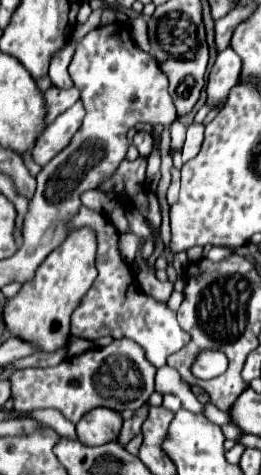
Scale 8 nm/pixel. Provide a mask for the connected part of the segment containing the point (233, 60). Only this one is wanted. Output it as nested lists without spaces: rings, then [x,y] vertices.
[[[226,48],[224,52],[218,54],[206,84],[208,94],[206,104],[212,110],[218,108],[218,104],[222,104],[228,98],[230,88],[238,84],[238,76],[240,76],[240,58],[232,48]]]

